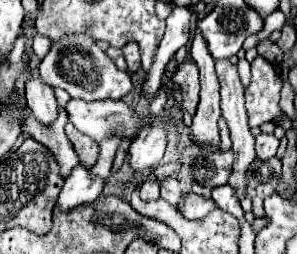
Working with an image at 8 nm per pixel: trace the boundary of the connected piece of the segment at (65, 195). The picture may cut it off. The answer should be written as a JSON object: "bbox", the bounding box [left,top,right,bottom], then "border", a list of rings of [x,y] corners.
{"bbox":[56,165,104,211],"border":[[[78,165],[72,175],[66,179],[58,199],[56,199],[56,207],[60,211],[72,211],[80,205],[86,205],[86,203],[92,203],[100,193],[102,193],[102,187],[104,187],[104,181],[100,179],[92,179],[90,169]]]}

